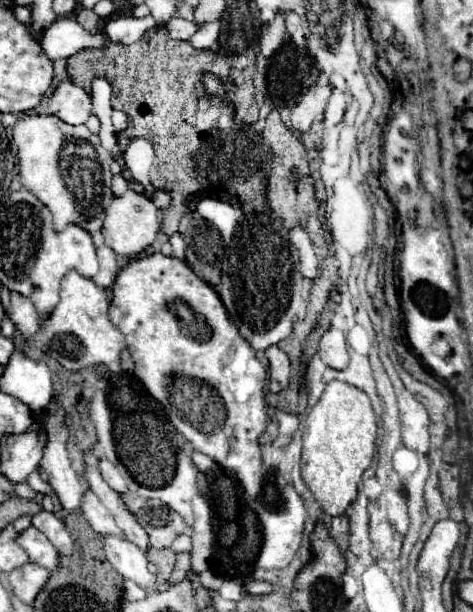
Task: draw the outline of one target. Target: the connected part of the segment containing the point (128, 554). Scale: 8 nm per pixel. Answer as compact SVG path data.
M109 534L103 540L103 548L105 548L107 560L121 576L135 580L147 592L153 592L159 588L155 574L147 570L147 564L149 564L147 554L141 548L137 548L133 542L127 542L119 536Z

